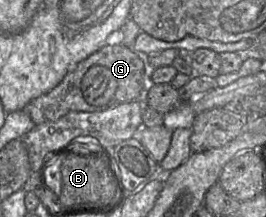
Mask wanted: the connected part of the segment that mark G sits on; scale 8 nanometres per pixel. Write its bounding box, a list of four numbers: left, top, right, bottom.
[22,45,148,125]

